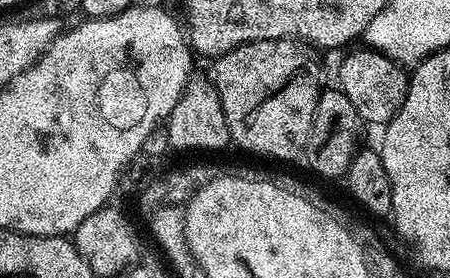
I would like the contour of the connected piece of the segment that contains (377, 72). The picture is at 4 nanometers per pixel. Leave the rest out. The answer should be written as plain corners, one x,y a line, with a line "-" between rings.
353,47
341,61
337,69
336,84
351,99
355,111
360,115
362,122
378,127
388,125
389,120
399,111
406,93
409,92
409,77
406,70
393,61
385,53
374,47
357,49

